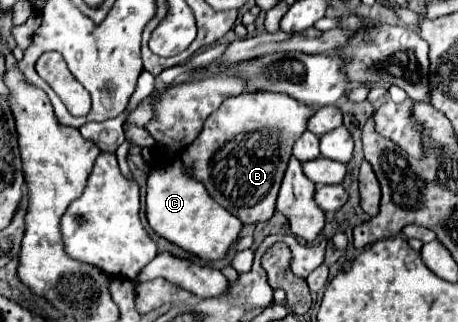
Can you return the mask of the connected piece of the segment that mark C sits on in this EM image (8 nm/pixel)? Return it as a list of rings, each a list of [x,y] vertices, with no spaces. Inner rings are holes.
[[[179,161],[159,165],[149,173],[145,207],[149,227],[159,237],[171,241],[173,245],[181,247],[187,253],[193,253],[203,261],[223,259],[231,245],[237,243],[239,233],[243,229],[243,223],[229,211],[225,211],[221,205],[217,205],[209,197],[203,183],[191,179]]]

